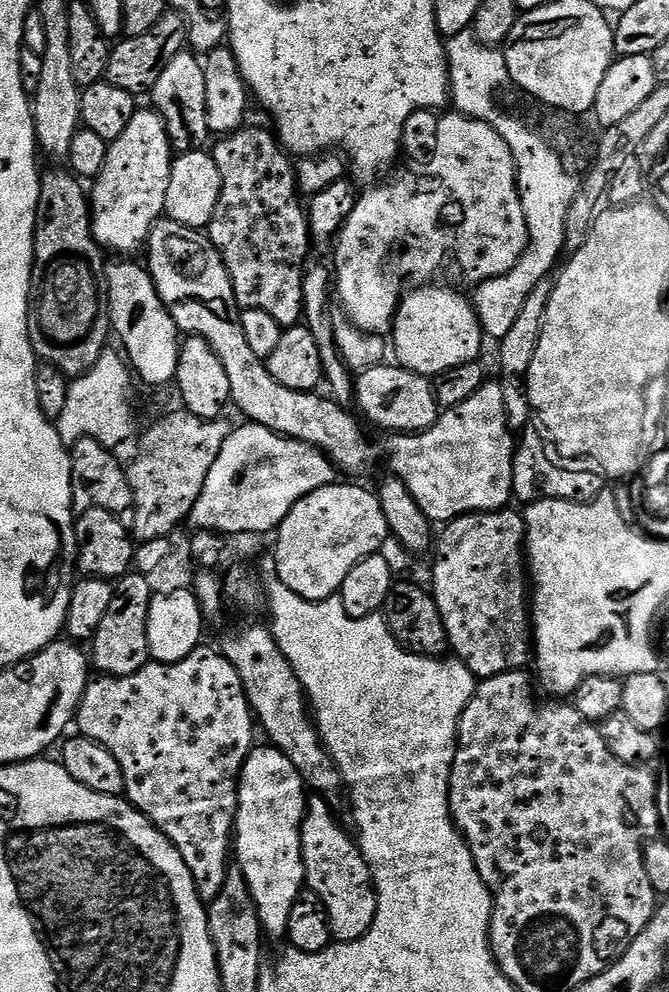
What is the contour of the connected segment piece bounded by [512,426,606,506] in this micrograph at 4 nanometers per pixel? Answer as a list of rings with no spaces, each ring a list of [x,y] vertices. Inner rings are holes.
[[[529,426],[523,429],[522,435],[519,437],[516,446],[516,457],[514,458],[514,478],[512,479],[512,495],[517,501],[521,500],[521,505],[527,506],[535,504],[538,500],[569,500],[575,504],[589,504],[592,500],[597,500],[601,492],[605,491],[606,480],[599,471],[592,472],[575,472],[572,468],[559,468],[552,461],[553,453],[550,451],[549,445],[546,443],[546,436],[539,427]]]

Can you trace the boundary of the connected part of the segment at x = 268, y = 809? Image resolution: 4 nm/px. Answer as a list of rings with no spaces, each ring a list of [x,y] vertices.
[[[271,746],[253,747],[240,771],[240,793],[234,829],[234,860],[246,878],[246,886],[250,886],[250,894],[254,898],[260,924],[264,928],[265,937],[268,938],[287,937],[290,910],[294,910],[294,902],[298,894],[306,888],[302,862],[302,838],[300,837],[300,827],[304,821],[305,811],[306,785],[304,779],[298,774],[298,770],[294,770],[294,762],[290,762],[286,754],[282,754]]]

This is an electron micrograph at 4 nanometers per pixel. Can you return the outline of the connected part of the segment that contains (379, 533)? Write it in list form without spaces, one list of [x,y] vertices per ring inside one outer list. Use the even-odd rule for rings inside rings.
[[[348,482],[352,484],[327,484],[302,498],[286,514],[282,521],[276,536],[276,576],[294,594],[298,594],[307,600],[328,600],[331,596],[339,593],[342,582],[346,582],[346,574],[362,562],[362,558],[370,558],[381,551],[380,548],[387,540],[390,540],[386,514],[382,514],[379,495],[375,491],[367,492],[364,488],[359,488],[359,483]]]

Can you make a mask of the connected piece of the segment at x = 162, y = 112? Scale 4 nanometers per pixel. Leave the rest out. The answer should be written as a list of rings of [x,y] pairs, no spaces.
[[[195,51],[179,52],[166,62],[166,70],[162,70],[158,82],[154,82],[150,99],[151,107],[166,126],[173,153],[199,152],[207,145],[204,143],[210,139],[210,133],[206,122],[206,74],[201,57]]]

